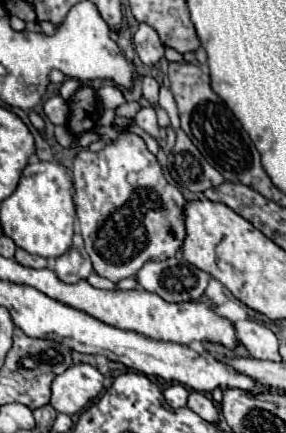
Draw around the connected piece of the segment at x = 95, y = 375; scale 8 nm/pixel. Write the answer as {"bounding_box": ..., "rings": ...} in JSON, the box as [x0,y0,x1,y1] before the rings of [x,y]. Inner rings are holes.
{"bounding_box":[50,364,104,416],"rings":[[[74,364],[52,382],[50,406],[74,416],[82,412],[104,390],[104,376],[90,364]]]}

